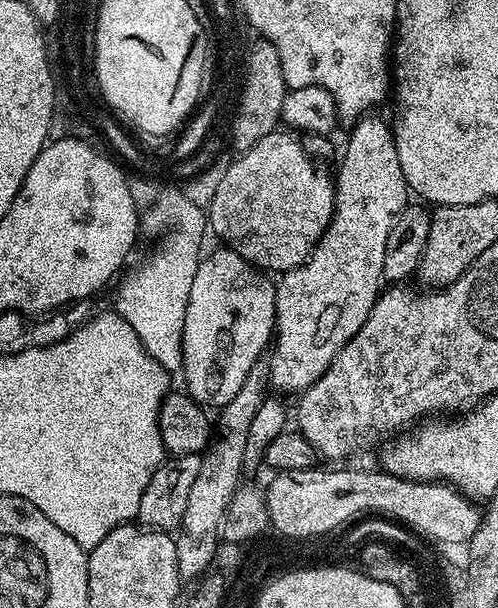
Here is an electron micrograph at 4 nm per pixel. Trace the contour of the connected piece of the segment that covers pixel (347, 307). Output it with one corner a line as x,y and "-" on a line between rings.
367,113
353,124
354,132
346,143
346,152
334,179
334,216
321,241
305,263
285,272
279,278
282,280
277,280
274,289
274,334
272,350
268,355
268,383
273,390
275,387
278,391
301,393
320,381
328,365
332,365
336,353
340,353
346,342
360,333
360,325
368,321
368,313
372,313
378,296
384,290
382,270
388,233
392,233
396,217
400,217
411,202
412,192
406,185
404,169
400,169
400,153
396,153
391,124
374,114
378,113

